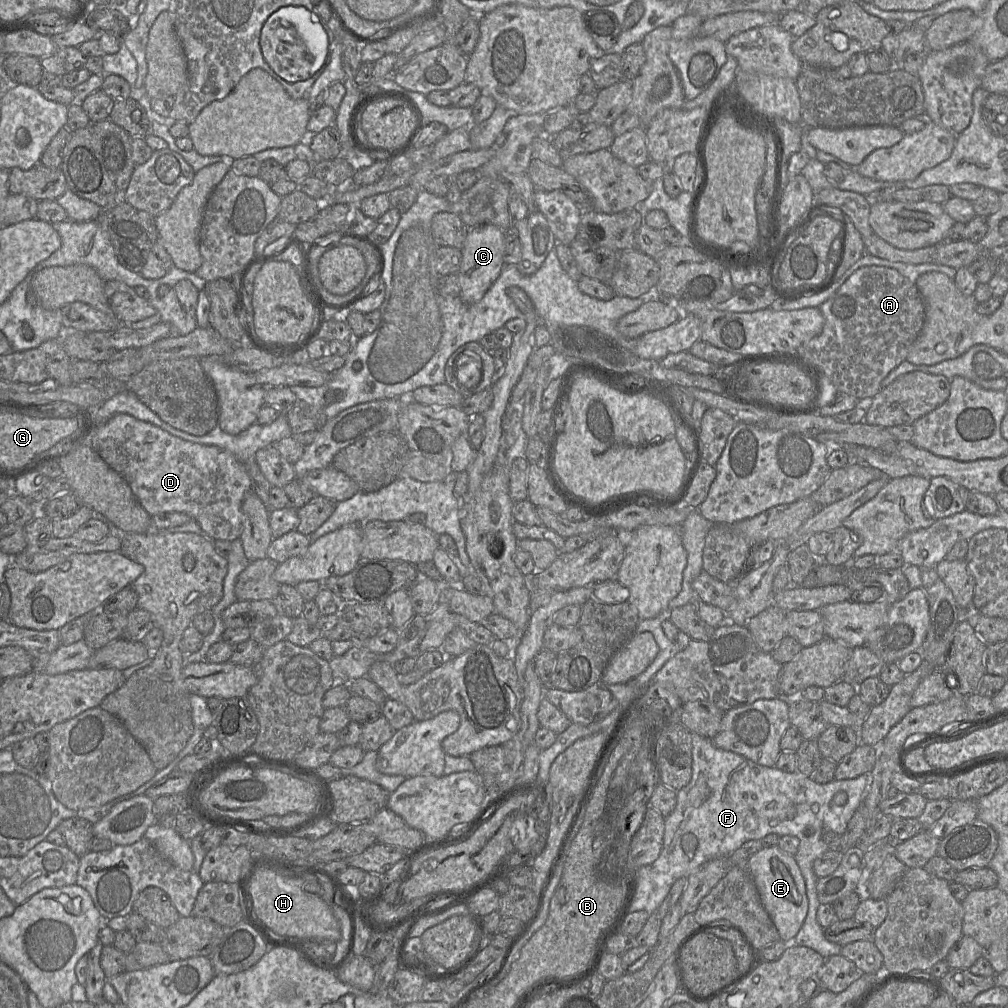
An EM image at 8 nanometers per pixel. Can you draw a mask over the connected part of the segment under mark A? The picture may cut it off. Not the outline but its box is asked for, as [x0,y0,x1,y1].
[797,265,925,400]

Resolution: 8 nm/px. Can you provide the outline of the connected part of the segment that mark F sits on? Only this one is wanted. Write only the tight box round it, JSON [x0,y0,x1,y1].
[626,733,870,958]

